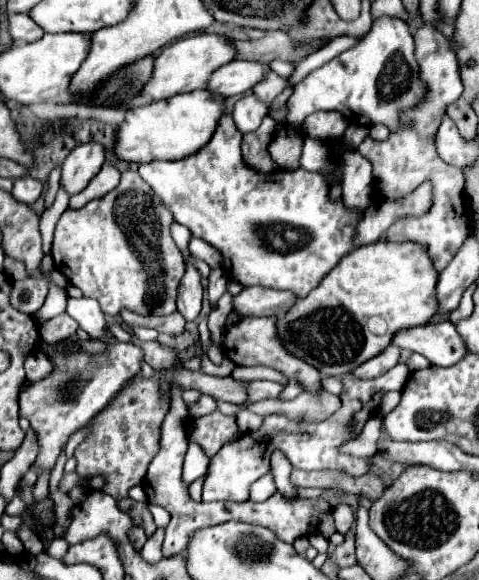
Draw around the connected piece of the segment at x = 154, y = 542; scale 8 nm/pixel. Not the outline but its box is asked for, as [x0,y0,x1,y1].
[141,528,165,564]

